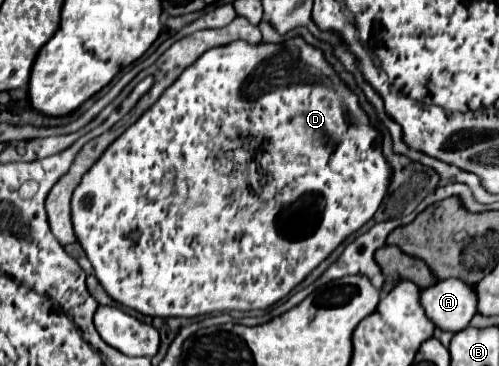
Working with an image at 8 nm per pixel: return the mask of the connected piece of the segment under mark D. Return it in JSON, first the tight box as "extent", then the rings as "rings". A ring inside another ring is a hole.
{"extent":[71,38,391,318],"rings":[[[293,38],[285,44],[257,44],[257,46],[237,40],[229,46],[213,48],[202,54],[91,166],[91,170],[83,176],[81,184],[75,188],[71,200],[73,228],[79,244],[83,246],[87,258],[95,268],[95,276],[99,278],[107,294],[113,300],[121,302],[123,306],[135,308],[141,314],[163,316],[163,318],[169,316],[195,318],[211,312],[263,310],[275,304],[277,300],[285,298],[351,232],[359,230],[367,220],[373,218],[381,200],[387,194],[389,178],[391,178],[391,166],[385,162],[379,150],[379,132],[369,126],[369,118],[361,110],[357,96],[349,92],[349,88],[339,80],[337,72],[325,62],[321,50],[311,48],[301,38]],[[249,147],[261,148],[263,150],[261,158],[259,155],[249,159],[247,153]],[[151,184],[155,184],[157,200],[153,198],[141,200],[141,194],[149,194],[143,192],[141,188],[143,186],[147,188]]]}

